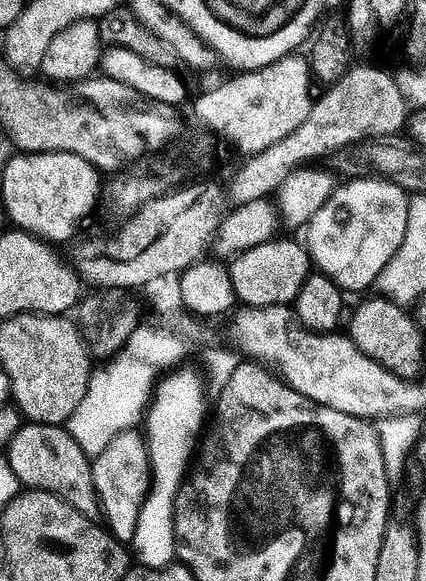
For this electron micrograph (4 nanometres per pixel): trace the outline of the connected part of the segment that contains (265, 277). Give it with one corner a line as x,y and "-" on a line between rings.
277,239
260,244
233,258
229,266
237,300
247,308
293,306
308,278
313,274
314,262
310,252
300,242

